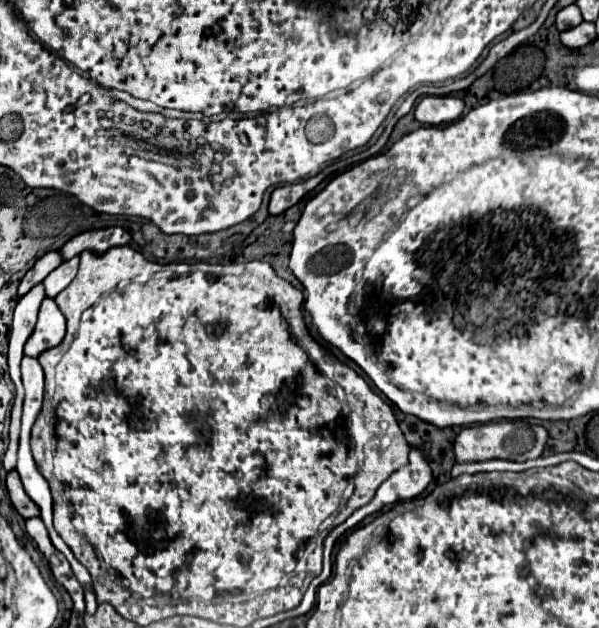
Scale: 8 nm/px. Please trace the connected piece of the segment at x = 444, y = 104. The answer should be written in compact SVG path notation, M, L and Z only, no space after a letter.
M423 97L415 107L415 119L427 125L451 123L461 117L463 107L459 97Z

